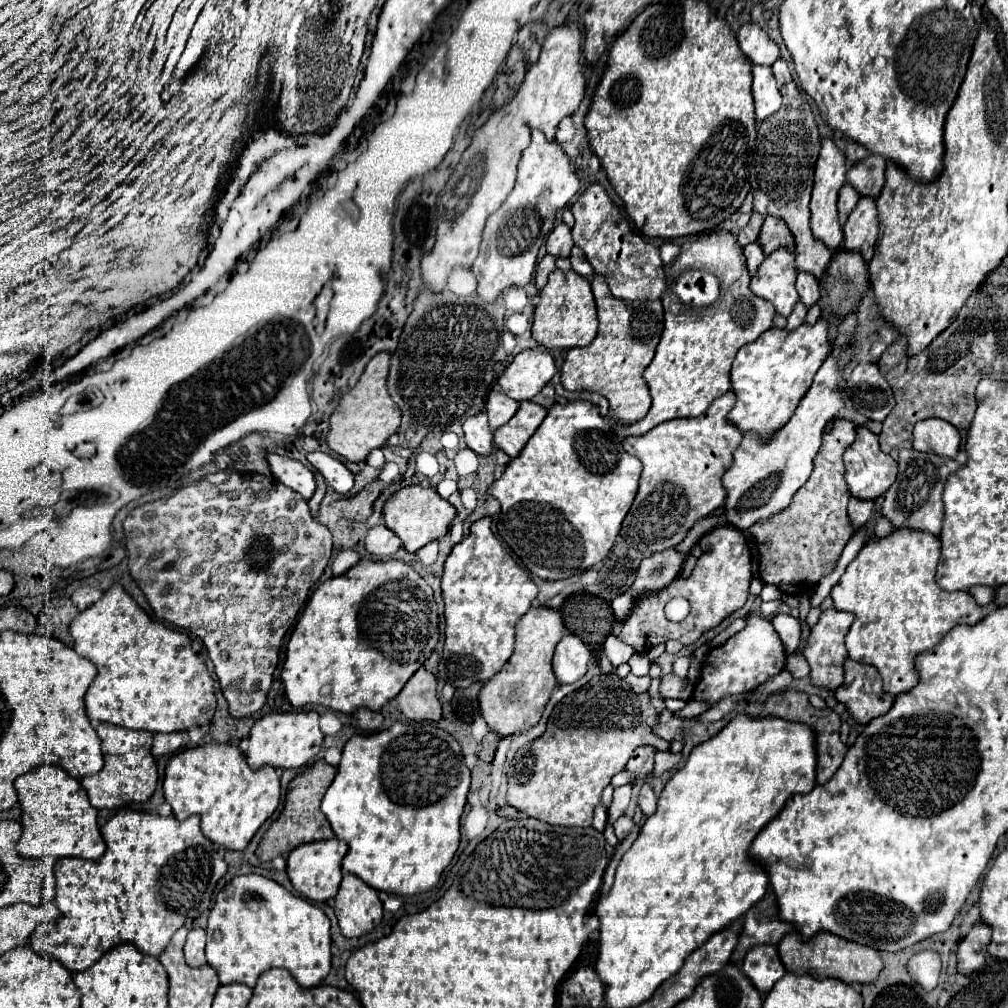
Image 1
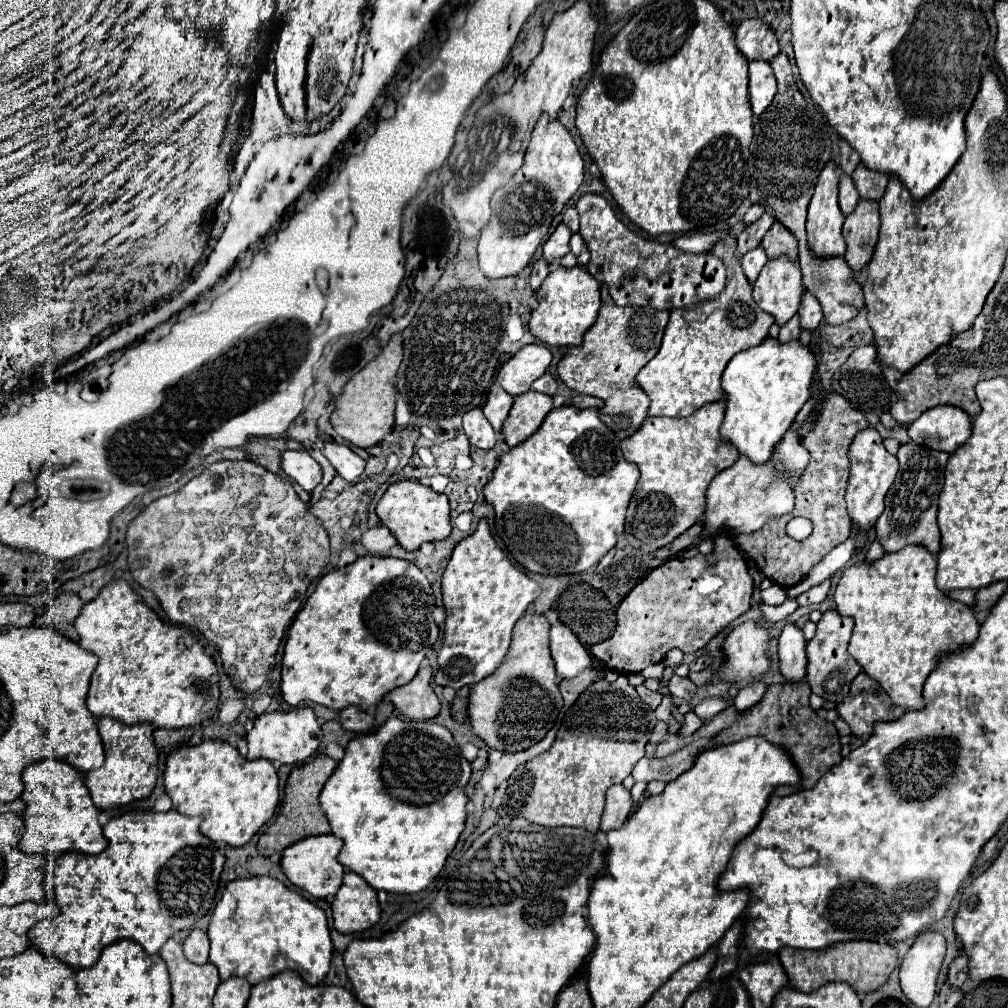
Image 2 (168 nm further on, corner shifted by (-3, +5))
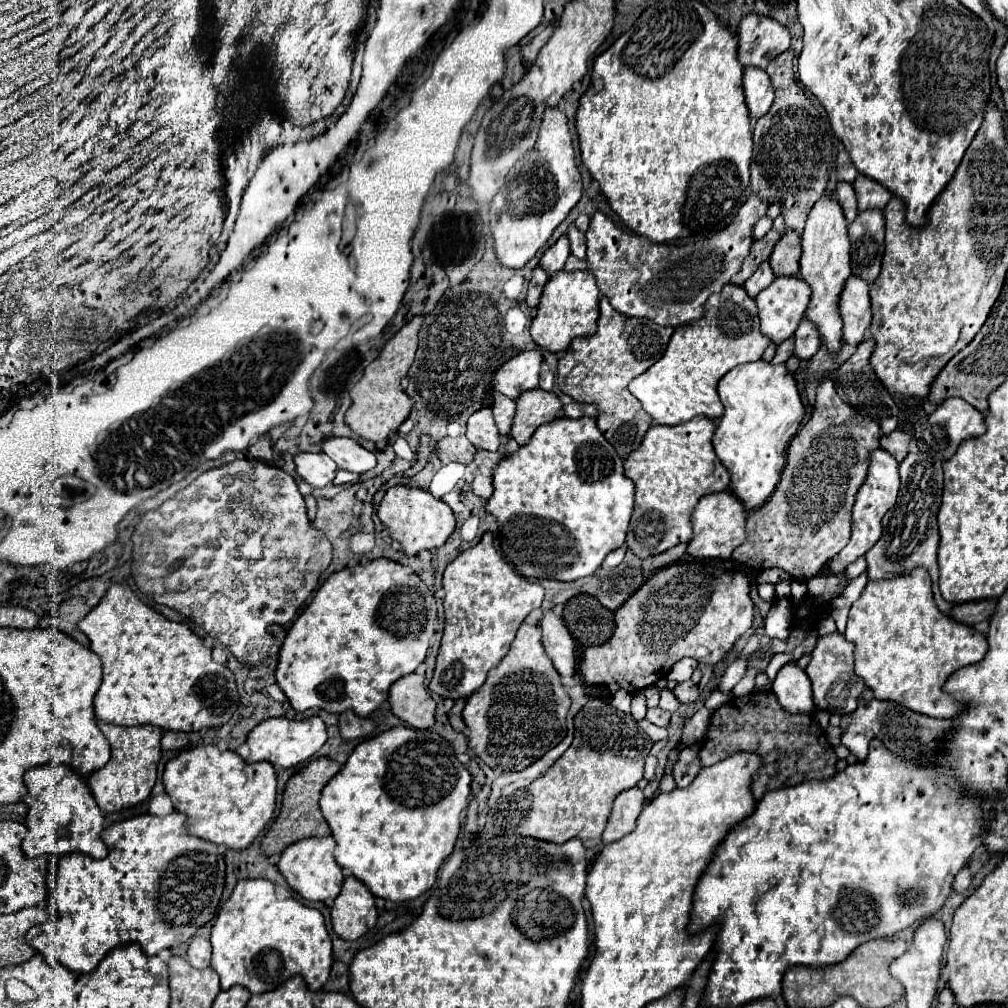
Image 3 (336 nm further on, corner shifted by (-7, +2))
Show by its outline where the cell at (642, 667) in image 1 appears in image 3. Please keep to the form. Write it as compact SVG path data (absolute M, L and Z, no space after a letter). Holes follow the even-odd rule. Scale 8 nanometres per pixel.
M663 687L659 691L659 695L661 695L661 701L659 701L659 707L661 709L665 709L665 711L677 711L679 701L675 699L675 695L673 695L673 691L669 687Z

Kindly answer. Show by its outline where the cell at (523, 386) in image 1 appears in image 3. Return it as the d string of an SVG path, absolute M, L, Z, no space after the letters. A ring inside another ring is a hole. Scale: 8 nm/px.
M523 351L509 359L493 377L493 389L507 395L509 399L517 399L523 391L537 389L539 371L543 365L543 353Z

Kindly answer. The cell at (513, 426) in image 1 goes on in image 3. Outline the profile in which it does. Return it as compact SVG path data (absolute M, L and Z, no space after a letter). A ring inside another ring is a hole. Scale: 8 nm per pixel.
M543 389L525 391L517 399L517 415L513 419L513 427L509 435L519 445L525 445L537 427L551 423L561 415L561 407L563 405L555 393L547 393Z

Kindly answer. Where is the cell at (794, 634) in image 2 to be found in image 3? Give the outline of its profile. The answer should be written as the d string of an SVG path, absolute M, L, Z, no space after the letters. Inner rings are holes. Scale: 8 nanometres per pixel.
M789 661L779 669L771 691L777 695L779 703L789 713L799 713L799 711L811 713L813 711L811 681L805 669L799 667L797 661Z

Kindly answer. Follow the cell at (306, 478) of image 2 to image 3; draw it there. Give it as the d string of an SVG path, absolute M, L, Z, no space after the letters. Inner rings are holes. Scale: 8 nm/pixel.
M299 453L293 461L297 475L315 489L331 483L337 471L337 465L325 453Z

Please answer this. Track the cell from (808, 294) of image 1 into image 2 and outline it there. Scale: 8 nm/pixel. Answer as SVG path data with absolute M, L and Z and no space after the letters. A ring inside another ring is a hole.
M805 292L803 294L803 300L801 300L801 306L799 306L799 324L801 324L801 330L817 330L821 320L823 320L823 312L821 312L821 306L819 302L815 300L815 296L811 296L811 292Z

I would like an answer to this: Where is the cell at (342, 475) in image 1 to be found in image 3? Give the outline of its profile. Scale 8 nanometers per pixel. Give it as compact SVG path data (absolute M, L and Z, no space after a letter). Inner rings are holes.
M331 437L323 443L321 447L323 453L327 453L339 469L351 471L351 473L367 473L369 469L375 467L375 455L367 449L363 449L357 441L347 439L347 437Z

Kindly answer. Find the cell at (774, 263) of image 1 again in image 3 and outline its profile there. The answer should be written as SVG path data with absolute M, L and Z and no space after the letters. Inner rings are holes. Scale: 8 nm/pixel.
M775 277L755 303L759 307L761 333L773 343L789 339L805 315L811 289L801 277Z

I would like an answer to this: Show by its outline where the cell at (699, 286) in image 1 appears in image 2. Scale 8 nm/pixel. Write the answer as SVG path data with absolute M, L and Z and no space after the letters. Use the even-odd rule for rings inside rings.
M583 194L577 200L581 228L591 260L589 274L609 288L617 306L651 306L655 310L683 308L717 296L725 284L725 262L711 252L691 254L671 244L643 240L631 232L613 212L609 202L597 194Z

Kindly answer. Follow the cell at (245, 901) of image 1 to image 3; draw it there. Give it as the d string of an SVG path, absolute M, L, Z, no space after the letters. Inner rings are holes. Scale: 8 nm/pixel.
M243 879L235 885L231 897L217 913L211 929L211 945L211 967L221 977L221 989L243 985L251 993L265 993L279 987L291 975L301 975L311 991L319 991L329 979L333 963L333 947L325 927L325 917L317 909L305 907L293 897L275 895L275 883L269 879Z

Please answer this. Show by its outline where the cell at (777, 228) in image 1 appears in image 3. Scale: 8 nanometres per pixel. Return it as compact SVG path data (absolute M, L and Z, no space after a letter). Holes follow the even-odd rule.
M787 231L783 239L773 247L771 267L775 275L797 275L799 273L799 257L801 257L801 237L795 231Z

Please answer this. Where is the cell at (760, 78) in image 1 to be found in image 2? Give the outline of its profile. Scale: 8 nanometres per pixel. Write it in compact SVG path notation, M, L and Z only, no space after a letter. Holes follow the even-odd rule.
M749 62L749 100L755 116L771 104L775 88L777 84L769 62Z

